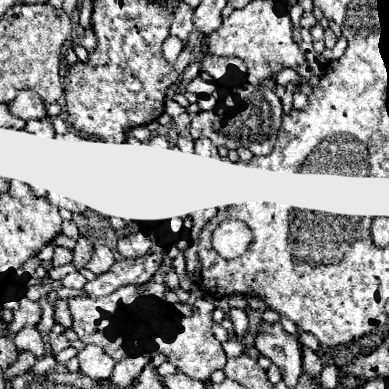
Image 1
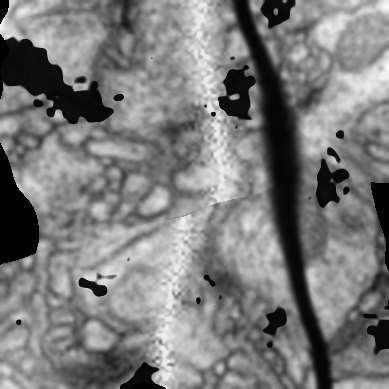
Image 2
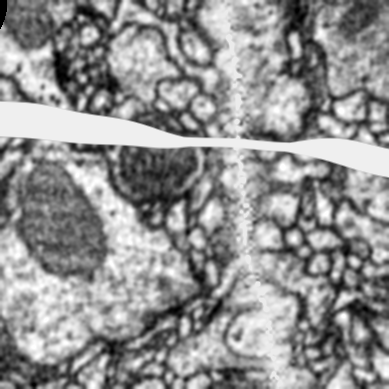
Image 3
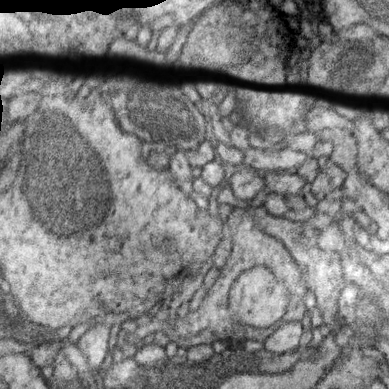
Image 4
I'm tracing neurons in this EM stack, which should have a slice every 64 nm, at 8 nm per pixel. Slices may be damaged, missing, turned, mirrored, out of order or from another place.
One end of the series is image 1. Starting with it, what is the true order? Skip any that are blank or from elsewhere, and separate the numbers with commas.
1, 2, 3, 4

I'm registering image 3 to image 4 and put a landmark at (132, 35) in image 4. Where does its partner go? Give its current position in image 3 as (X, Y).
(139, 0)

